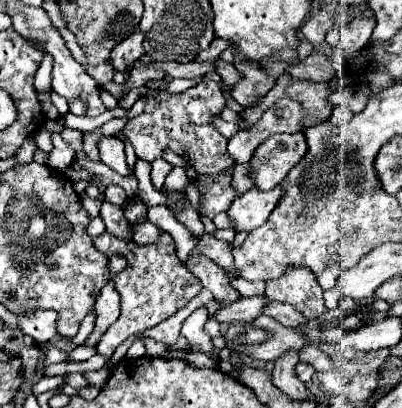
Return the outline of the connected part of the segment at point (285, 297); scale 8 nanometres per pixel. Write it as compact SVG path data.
M303 265L289 267L279 279L267 281L265 297L293 305L309 319L321 317L327 311L323 303L323 289L319 287L315 275L311 275L311 271Z

